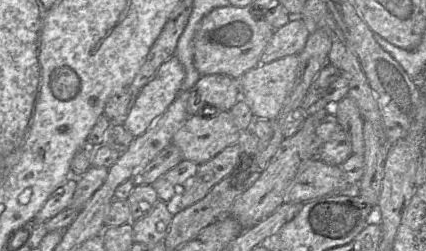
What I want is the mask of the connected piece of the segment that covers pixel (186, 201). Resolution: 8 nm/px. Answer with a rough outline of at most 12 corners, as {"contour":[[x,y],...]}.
{"contour":[[235,144],[198,165],[174,198],[172,216],[202,200],[234,172]]}

